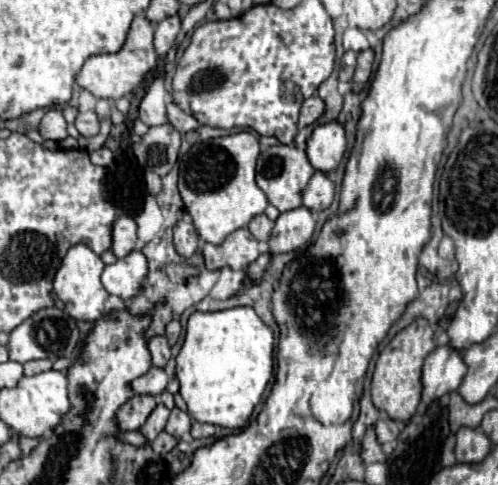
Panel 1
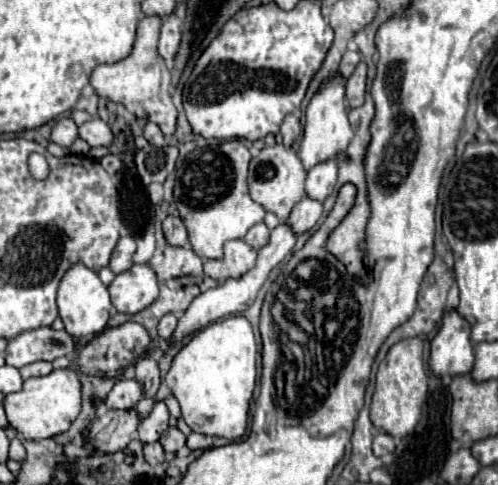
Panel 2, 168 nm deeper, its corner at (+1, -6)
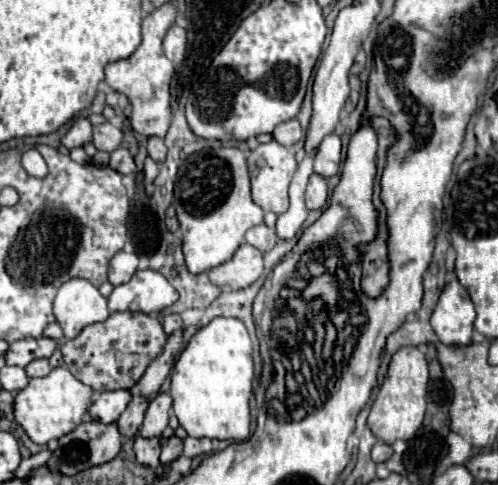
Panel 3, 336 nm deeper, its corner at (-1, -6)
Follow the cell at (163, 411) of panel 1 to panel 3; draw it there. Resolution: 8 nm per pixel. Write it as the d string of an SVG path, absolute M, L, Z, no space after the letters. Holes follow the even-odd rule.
M159 392L151 402L149 408L145 412L145 420L141 424L139 434L143 438L157 438L161 436L161 432L167 428L167 420L169 420L169 410L171 410L171 396Z

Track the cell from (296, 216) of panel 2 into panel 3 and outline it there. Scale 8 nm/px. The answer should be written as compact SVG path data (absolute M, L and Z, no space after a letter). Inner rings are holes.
M311 174L305 190L305 204L309 210L319 210L327 202L327 178L321 174Z

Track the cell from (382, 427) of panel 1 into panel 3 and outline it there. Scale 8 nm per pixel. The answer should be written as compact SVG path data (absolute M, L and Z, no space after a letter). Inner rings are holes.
M377 442L373 446L373 450L371 450L371 458L375 462L387 462L391 458L391 454L393 454L393 448L389 444L385 444L385 442Z

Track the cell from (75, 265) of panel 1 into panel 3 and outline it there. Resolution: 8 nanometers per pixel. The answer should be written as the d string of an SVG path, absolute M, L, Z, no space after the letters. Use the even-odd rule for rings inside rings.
M73 278L59 288L53 312L67 340L75 338L85 326L103 322L109 316L107 300L89 280L81 278Z

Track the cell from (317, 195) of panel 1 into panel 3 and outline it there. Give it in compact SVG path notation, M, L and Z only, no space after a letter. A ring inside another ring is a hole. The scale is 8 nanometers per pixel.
M329 134L321 140L317 152L313 154L315 172L321 172L321 176L329 178L339 172L341 164L341 138L337 134Z

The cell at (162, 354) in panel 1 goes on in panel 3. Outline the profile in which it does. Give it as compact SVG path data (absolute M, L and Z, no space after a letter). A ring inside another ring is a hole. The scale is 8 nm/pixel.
M133 398L133 402L125 408L125 412L119 416L117 420L117 426L119 426L119 432L121 436L127 440L127 438L133 438L143 422L143 416L145 416L145 408L149 406L147 400L143 398Z

